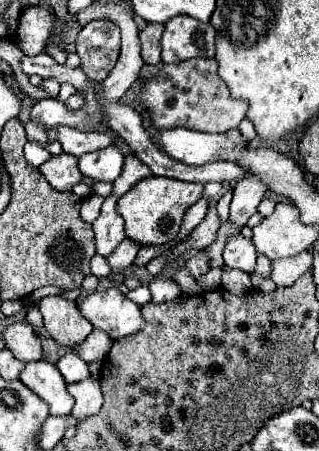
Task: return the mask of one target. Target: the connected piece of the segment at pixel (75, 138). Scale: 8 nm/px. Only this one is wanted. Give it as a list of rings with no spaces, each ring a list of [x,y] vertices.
[[[58,127],[58,141],[62,143],[62,149],[70,155],[84,155],[112,145],[112,137],[108,141],[106,133],[84,133],[72,127]]]

